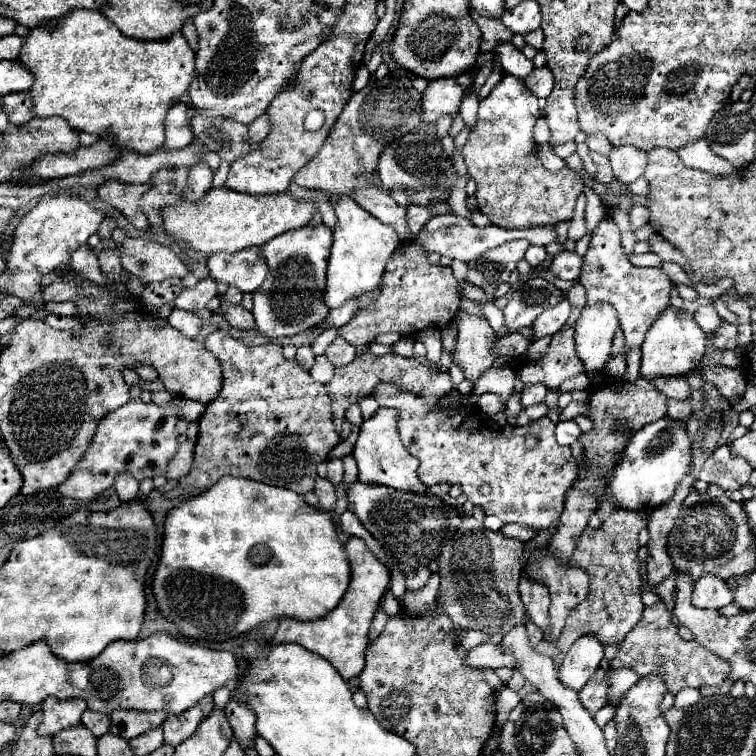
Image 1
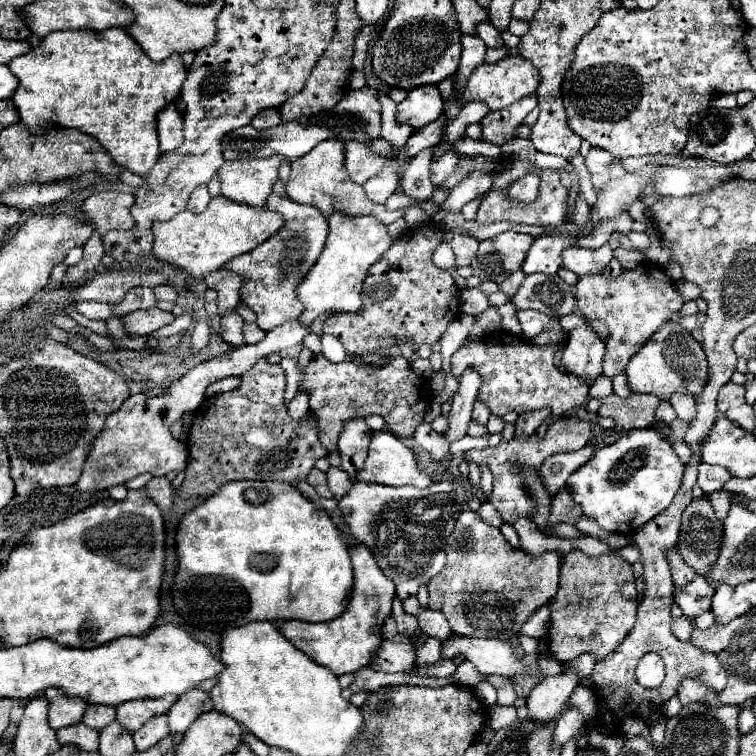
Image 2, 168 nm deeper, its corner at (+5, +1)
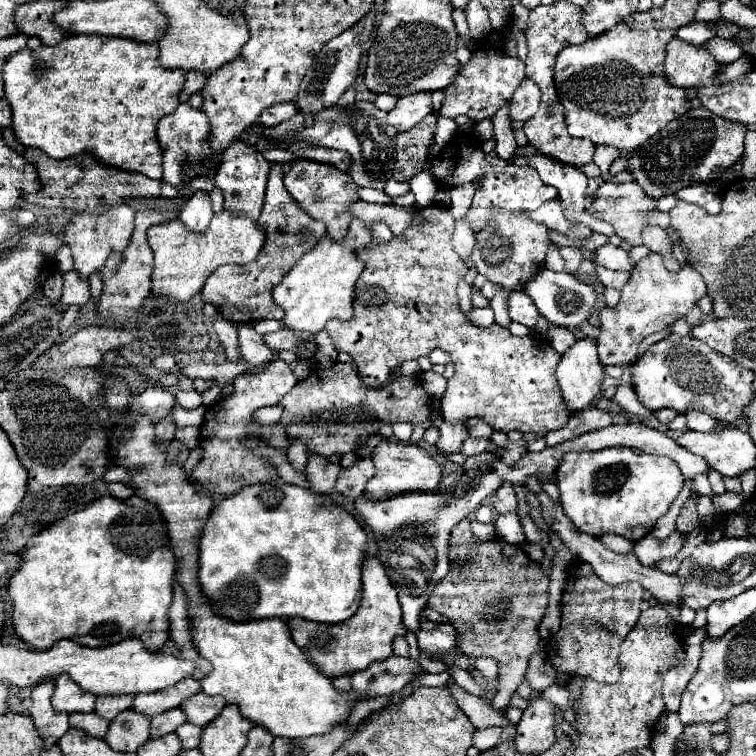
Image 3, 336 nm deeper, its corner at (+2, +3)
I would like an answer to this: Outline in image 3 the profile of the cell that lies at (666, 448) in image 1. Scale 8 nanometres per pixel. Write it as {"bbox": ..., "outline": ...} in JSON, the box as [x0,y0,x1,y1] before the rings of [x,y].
{"bbox":[555,447,685,541],"outline":[[[607,447],[589,453],[565,453],[557,465],[555,483],[561,493],[563,511],[579,531],[597,539],[603,533],[613,533],[629,541],[639,541],[641,537],[649,535],[655,521],[669,511],[671,503],[683,489],[685,477],[681,475],[675,461],[671,461],[669,457],[647,455],[643,451],[635,451],[633,447]]]}

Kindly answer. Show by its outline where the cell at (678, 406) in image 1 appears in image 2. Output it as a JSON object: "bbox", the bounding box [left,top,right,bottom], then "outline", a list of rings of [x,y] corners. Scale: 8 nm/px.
{"bbox":[656,401,676,423],"outline":[[[662,401],[656,409],[656,419],[664,421],[664,423],[672,423],[676,419],[676,411],[672,409],[672,405],[668,401]]]}

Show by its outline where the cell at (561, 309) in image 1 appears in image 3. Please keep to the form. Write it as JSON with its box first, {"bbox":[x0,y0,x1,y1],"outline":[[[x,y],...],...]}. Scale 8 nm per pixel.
{"bbox":[507,291,539,327],"outline":[[[513,291],[509,297],[507,297],[507,309],[509,309],[509,317],[511,321],[515,323],[521,323],[525,327],[533,327],[539,319],[539,311],[535,309],[533,301],[527,297],[527,293],[523,291]]]}

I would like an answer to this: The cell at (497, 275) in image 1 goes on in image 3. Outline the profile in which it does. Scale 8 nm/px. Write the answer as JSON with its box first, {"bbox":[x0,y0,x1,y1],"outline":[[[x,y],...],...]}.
{"bbox":[473,213,551,289],"outline":[[[497,213],[477,235],[473,249],[473,265],[489,281],[503,285],[505,289],[523,289],[545,265],[545,253],[551,247],[547,227],[529,219],[525,213]]]}

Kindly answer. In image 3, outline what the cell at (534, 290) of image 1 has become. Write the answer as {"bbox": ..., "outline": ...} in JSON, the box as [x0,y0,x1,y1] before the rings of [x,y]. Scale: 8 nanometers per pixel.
{"bbox":[525,269,597,329],"outline":[[[543,269],[539,273],[539,277],[533,277],[527,287],[525,287],[525,293],[533,299],[535,307],[539,309],[539,313],[553,325],[559,325],[559,327],[567,327],[567,329],[575,329],[579,327],[581,323],[585,323],[591,313],[595,311],[597,307],[597,293],[591,285],[585,285],[585,283],[579,283],[575,277],[571,277],[569,273],[555,273],[555,271],[549,271],[549,269]]]}

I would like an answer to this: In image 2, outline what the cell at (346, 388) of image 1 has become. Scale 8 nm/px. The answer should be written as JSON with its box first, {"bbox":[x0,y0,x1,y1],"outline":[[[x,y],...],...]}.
{"bbox":[300,357,432,451],"outline":[[[314,357],[304,369],[304,381],[300,389],[310,393],[310,411],[318,419],[320,439],[328,451],[334,449],[346,419],[366,417],[372,413],[384,415],[392,433],[400,437],[412,437],[432,401],[430,385],[424,377],[420,379],[412,371],[408,359],[404,357],[390,357],[390,361],[382,367],[354,361],[342,361],[336,365],[324,357]]]}

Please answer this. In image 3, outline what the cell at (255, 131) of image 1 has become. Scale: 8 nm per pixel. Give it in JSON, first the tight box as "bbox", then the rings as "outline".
{"bbox":[259,103,297,127],"outline":[[[279,103],[279,105],[273,105],[273,107],[265,109],[265,111],[261,113],[259,121],[261,121],[265,127],[275,127],[275,125],[279,125],[281,121],[291,119],[295,113],[297,113],[297,105],[293,105],[293,103]]]}

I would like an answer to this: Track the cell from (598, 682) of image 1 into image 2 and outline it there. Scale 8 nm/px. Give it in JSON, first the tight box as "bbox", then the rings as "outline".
{"bbox":[554,707,584,747],"outline":[[[570,707],[562,713],[562,717],[558,719],[556,731],[554,731],[554,743],[558,747],[562,747],[570,737],[578,735],[580,729],[584,727],[584,717],[576,707]]]}

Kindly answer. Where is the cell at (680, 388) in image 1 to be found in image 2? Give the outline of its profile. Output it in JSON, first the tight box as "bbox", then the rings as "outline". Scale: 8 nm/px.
{"bbox":[670,393,696,423],"outline":[[[682,393],[672,395],[670,403],[676,409],[678,419],[682,419],[682,421],[690,423],[690,419],[696,415],[696,405],[694,405],[694,397],[692,395],[682,395]]]}

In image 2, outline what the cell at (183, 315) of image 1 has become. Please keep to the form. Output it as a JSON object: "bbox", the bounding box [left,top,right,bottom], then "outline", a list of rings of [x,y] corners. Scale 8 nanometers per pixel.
{"bbox":[122,307,174,335],"outline":[[[158,307],[140,309],[140,311],[134,311],[134,313],[128,313],[126,317],[122,317],[124,331],[138,333],[138,335],[150,335],[156,329],[160,329],[172,321],[174,321],[174,315],[168,311],[162,311]]]}

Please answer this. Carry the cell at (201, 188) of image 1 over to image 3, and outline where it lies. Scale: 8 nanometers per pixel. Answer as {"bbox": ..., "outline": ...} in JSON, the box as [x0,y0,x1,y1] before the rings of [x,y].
{"bbox":[179,191,213,233],"outline":[[[195,191],[179,213],[179,219],[183,221],[183,225],[187,225],[187,229],[195,233],[203,233],[211,217],[213,217],[211,199],[209,199],[209,193],[205,191]]]}

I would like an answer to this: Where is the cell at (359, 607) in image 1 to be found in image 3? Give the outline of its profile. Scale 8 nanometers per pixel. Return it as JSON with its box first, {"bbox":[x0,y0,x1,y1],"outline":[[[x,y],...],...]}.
{"bbox":[289,557,407,677],"outline":[[[367,557],[363,563],[363,595],[361,595],[361,605],[359,611],[335,625],[327,623],[313,623],[307,619],[289,619],[291,635],[297,647],[305,651],[309,661],[327,677],[341,677],[341,675],[351,675],[355,671],[367,669],[369,663],[373,661],[383,661],[393,655],[391,643],[397,635],[405,635],[407,627],[403,625],[401,619],[401,605],[397,599],[397,591],[389,583],[385,575],[385,567],[379,559]]]}

